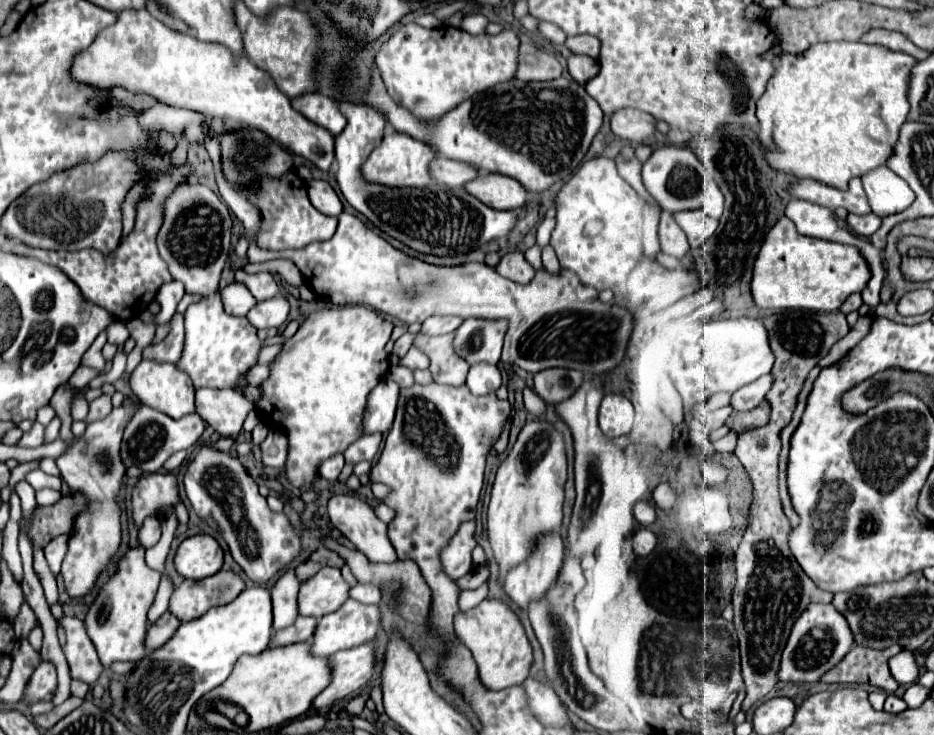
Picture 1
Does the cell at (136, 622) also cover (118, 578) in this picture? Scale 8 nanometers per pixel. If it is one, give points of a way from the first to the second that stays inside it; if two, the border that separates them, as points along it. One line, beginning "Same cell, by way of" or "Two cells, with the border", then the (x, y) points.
Same cell, by way of (128, 613)

